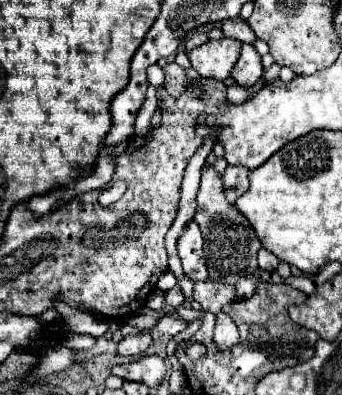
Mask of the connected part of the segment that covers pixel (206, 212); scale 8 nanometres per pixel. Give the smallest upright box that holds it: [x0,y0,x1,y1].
[194,164,262,284]

